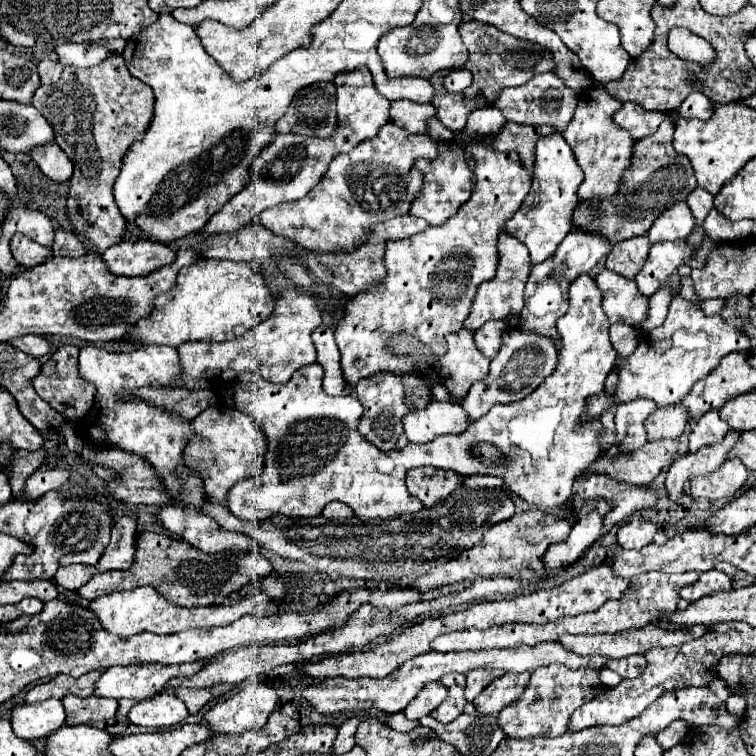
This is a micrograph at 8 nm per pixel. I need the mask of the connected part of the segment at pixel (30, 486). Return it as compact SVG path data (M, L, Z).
M37 470L37 474L29 476L25 484L25 494L29 498L39 498L49 490L57 490L61 484L65 484L69 478L69 472L65 470Z

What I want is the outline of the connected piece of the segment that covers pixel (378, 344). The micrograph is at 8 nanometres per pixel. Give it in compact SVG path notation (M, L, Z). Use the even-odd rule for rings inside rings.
M487 106L481 110L477 108L469 114L469 120L463 128L465 134L473 136L473 142L465 144L465 148L463 148L465 162L475 174L475 188L473 188L469 202L465 202L465 206L461 206L457 210L457 214L453 218L449 218L449 222L445 222L443 226L437 226L437 228L429 226L427 230L419 232L417 236L387 242L387 250L385 250L387 276L383 278L383 282L369 286L369 290L363 290L357 296L353 296L349 300L349 304L345 306L343 320L347 320L347 318L365 320L367 322L365 330L375 334L375 348L369 352L367 358L353 358L351 356L351 354L355 354L353 350L339 346L341 368L343 368L347 382L359 382L361 378L367 378L367 376L373 376L375 372L385 372L385 370L389 370L389 372L411 372L413 370L413 366L407 360L401 360L397 356L395 356L395 364L383 364L385 344L387 344L389 334L393 334L393 332L411 332L417 338L421 338L421 342L431 346L437 356L445 354L445 334L457 332L463 328L463 322L469 316L477 286L495 276L495 270L499 264L499 250L497 250L499 230L519 210L519 206L523 204L523 200L531 188L531 174L521 166L519 154L517 152L499 152L491 144L485 142L485 138L495 138L505 124L507 124L505 116L501 114L501 110L497 110L493 106Z

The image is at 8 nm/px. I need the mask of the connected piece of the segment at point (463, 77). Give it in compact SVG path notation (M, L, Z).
M453 70L447 74L443 86L445 86L445 92L455 94L455 92L463 92L467 86L471 86L471 82L473 82L473 76L469 70Z

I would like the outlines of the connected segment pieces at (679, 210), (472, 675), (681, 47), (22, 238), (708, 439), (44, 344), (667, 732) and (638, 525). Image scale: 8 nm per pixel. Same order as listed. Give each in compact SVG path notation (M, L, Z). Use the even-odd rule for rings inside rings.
M675 202L653 222L653 226L647 232L647 238L649 242L685 238L685 234L691 234L693 226L695 226L695 218L687 202Z
M481 668L481 670L471 670L467 674L467 686L465 686L465 698L469 702L473 702L473 698L487 686L491 684L497 676L503 676L503 670L489 670L489 668Z
M675 28L669 32L669 50L679 58L705 64L709 64L715 58L715 52L709 46L709 42L705 42L703 38L695 36L685 28Z
M19 232L13 234L13 238L11 238L11 252L13 252L15 260L25 268L33 268L33 266L53 258L53 254L47 246L41 246L41 244L33 242L31 238L27 238L25 234L19 234Z
M709 410L705 412L695 426L691 428L691 436L689 436L689 452L697 452L703 446L711 446L711 444L719 444L725 434L729 432L727 422L723 422L719 418L717 410Z
M33 334L15 338L9 344L23 350L25 354L31 354L31 356L43 356L43 354L49 354L55 350L55 346L45 336L33 336Z
M673 722L673 726L665 728L657 734L656 740L664 751L672 748L675 744L679 744L687 734L687 724L685 722Z
M631 520L629 524L623 524L617 534L617 542L621 548L633 548L639 550L653 542L657 534L657 526L647 520Z

